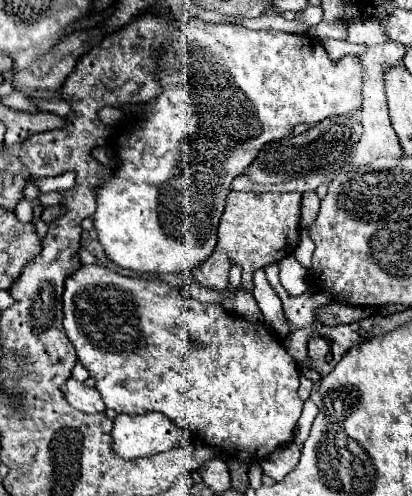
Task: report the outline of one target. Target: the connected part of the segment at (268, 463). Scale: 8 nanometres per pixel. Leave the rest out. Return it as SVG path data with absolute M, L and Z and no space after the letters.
M290 442L290 444L280 446L268 458L264 458L260 466L264 474L272 476L274 480L282 480L288 472L292 472L298 466L298 460L300 460L300 448L294 442Z

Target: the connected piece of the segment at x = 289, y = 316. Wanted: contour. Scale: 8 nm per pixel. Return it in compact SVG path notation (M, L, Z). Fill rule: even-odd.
M276 264L266 266L266 278L270 286L274 288L274 292L278 294L278 298L282 300L282 310L284 310L286 320L294 328L310 328L314 324L314 310L324 304L330 304L332 300L324 292L316 292L316 290L308 290L300 296L290 296L288 292L284 292L280 282L274 278L274 272L278 272Z

